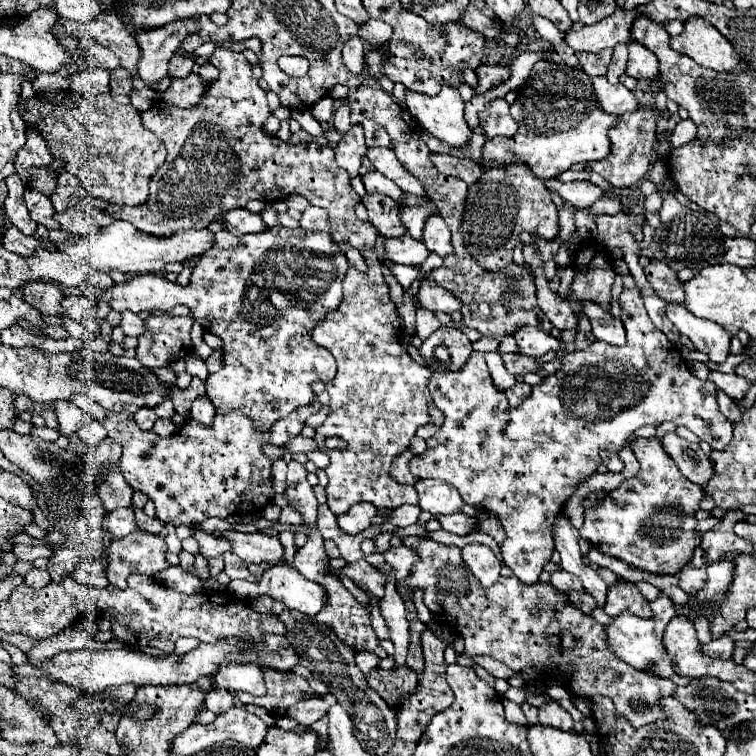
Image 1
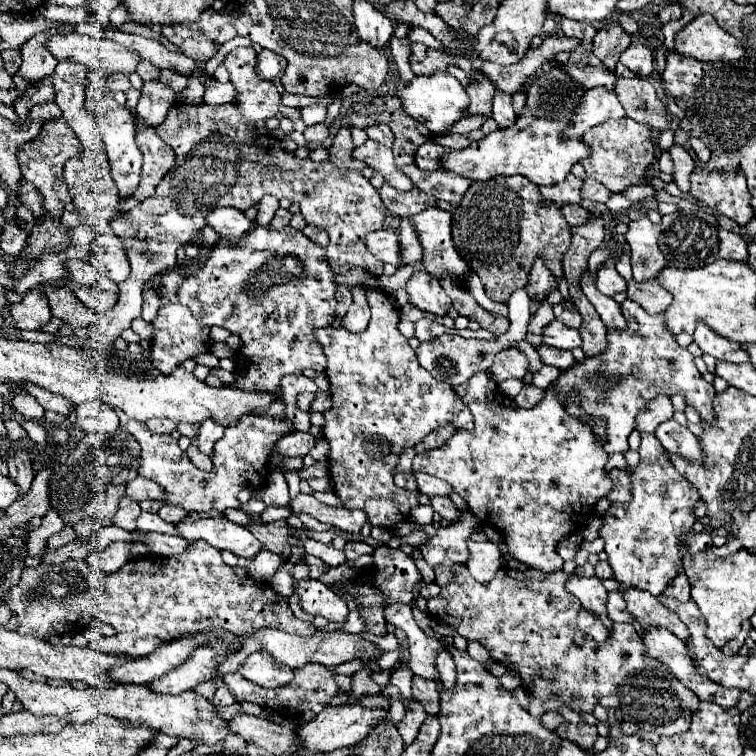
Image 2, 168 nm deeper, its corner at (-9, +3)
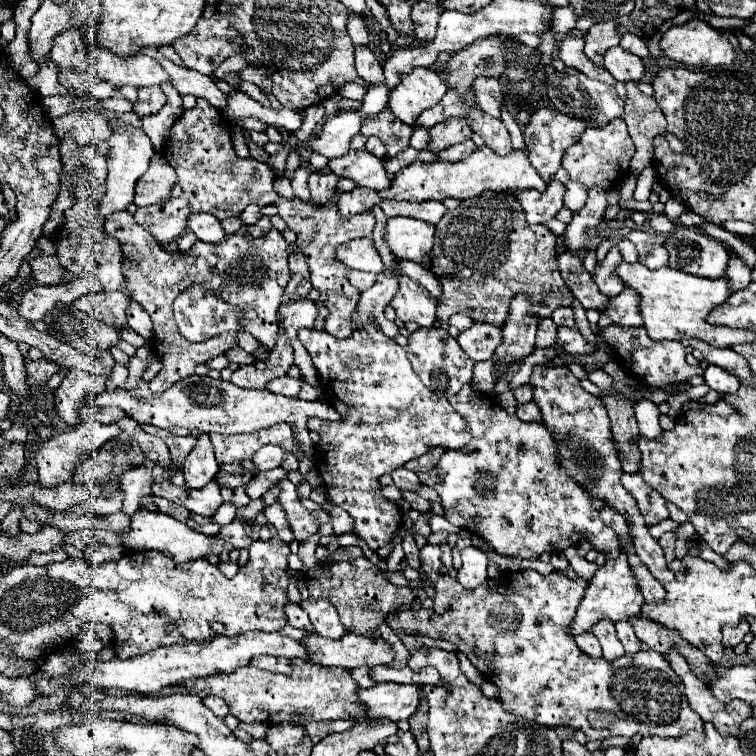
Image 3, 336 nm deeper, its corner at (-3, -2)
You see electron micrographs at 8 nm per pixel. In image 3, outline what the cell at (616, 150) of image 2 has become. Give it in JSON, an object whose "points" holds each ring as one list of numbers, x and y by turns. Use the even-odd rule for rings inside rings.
{"points":[[616,118,616,120,608,122,606,126,588,128,580,136,580,140,564,152,562,168,570,174,572,180,582,182,586,188,598,186,598,188,610,190,616,182,622,182,628,176,628,168,630,168,630,160,632,160,634,152,636,152,636,148,628,136,624,120]]}

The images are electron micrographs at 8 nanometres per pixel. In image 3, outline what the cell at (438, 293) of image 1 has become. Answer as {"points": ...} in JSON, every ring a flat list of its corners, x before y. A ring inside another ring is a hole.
{"points":[[402,276,400,288,390,302,400,320,416,322,428,328,436,324,436,304,438,300,430,296,430,292,424,286,420,286,408,276]]}

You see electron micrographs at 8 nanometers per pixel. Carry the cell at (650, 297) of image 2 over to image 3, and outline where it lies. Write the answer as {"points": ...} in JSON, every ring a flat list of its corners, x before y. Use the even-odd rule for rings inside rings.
{"points":[[624,288,618,296,610,298,608,306,602,310,612,318,614,324,620,326,642,326,644,320,640,316,640,298,632,288]]}

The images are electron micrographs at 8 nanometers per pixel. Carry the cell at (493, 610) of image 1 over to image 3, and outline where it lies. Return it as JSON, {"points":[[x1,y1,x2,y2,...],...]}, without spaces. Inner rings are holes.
{"points":[[426,544,424,548,420,548,424,578,434,584,436,592,434,606,416,612,392,612,388,616,388,626,392,626,392,630,416,630,424,636,452,642,484,676,488,676,488,680,500,686,498,698,510,712,542,726,570,726,582,730,588,736,588,740,606,740,610,736,632,738,636,734,678,738,690,730,704,728,702,718,688,706,680,678,674,674,674,670,668,666,662,654,652,650,638,650,634,654,628,652,610,664,604,658,592,660,584,656,580,648,576,648,576,642,570,634,570,626,588,586,584,578,570,580,556,572,550,576,534,572,534,586,528,586,518,582,516,574,502,572,502,576,488,578,476,590,466,590,456,578,448,574,444,566,440,566,440,556,442,554,438,546]]}

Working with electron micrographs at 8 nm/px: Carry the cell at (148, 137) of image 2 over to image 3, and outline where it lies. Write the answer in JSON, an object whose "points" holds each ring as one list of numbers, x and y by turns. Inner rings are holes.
{"points":[[154,152,150,160,148,172,136,182,136,206,150,206,150,204,160,204,170,196,170,188,176,184,176,172,164,160,162,154]]}

